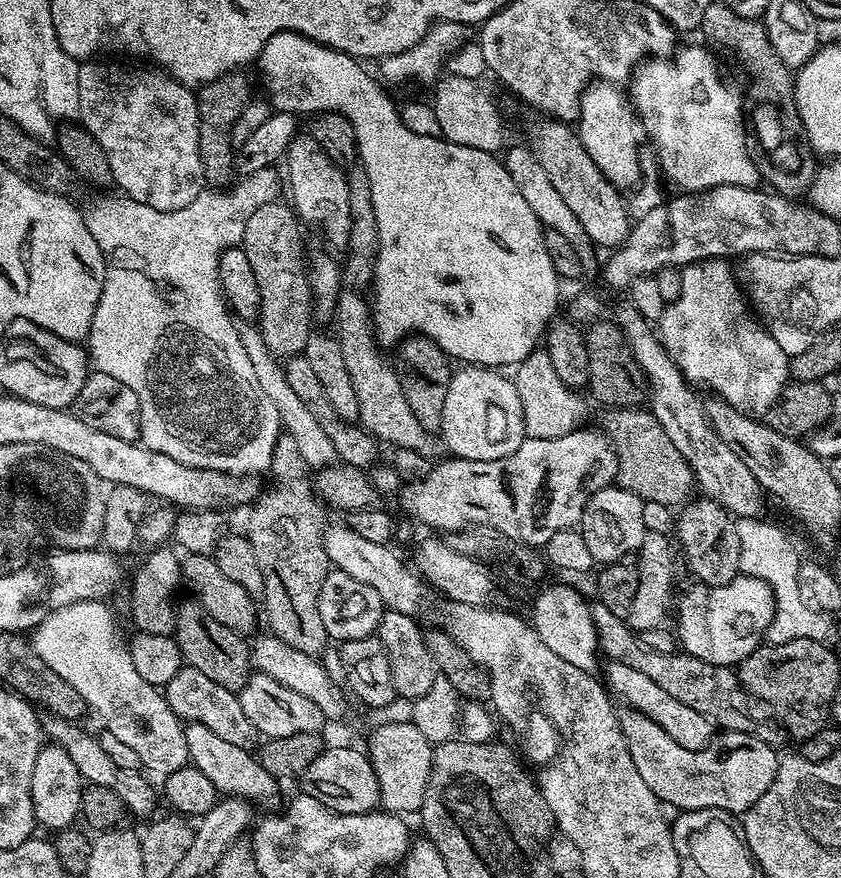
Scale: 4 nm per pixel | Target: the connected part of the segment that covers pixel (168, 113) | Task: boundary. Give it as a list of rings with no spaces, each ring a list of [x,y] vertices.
[[[84,62],[76,69],[78,74],[78,106],[80,107],[78,120],[83,128],[98,142],[98,146],[102,146],[102,150],[110,162],[110,170],[112,171],[115,187],[120,187],[125,192],[123,195],[127,199],[137,200],[146,206],[154,206],[154,210],[160,210],[161,212],[181,210],[182,206],[189,205],[206,188],[204,167],[202,166],[200,147],[198,146],[200,110],[197,97],[189,89],[185,88],[183,84],[178,83],[163,71],[151,70],[152,72],[147,72],[144,68],[119,68],[116,64],[96,63]]]

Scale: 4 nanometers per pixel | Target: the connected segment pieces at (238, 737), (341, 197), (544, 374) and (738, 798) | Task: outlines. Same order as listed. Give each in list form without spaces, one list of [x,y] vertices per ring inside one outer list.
[[[182,666],[174,678],[170,678],[168,684],[163,685],[164,697],[168,700],[170,710],[174,715],[179,716],[181,721],[190,724],[201,724],[214,730],[218,738],[231,742],[233,746],[242,746],[249,750],[257,747],[261,739],[259,730],[246,718],[242,710],[242,702],[235,691],[220,686],[211,678],[206,678],[201,671],[189,666]]]
[[[309,134],[293,137],[286,151],[287,160],[286,188],[292,191],[290,203],[297,216],[305,225],[317,224],[330,243],[347,245],[352,239],[352,215],[348,176],[340,173],[343,172],[341,165],[332,161],[326,150]]]
[[[547,351],[530,353],[521,364],[515,365],[514,383],[522,402],[525,437],[562,438],[577,431],[584,420],[584,400],[564,385],[565,377],[556,372]]]
[[[621,707],[619,720],[630,757],[661,804],[669,803],[677,810],[686,812],[722,808],[733,814],[743,814],[754,802],[758,802],[758,798],[762,798],[766,787],[766,745],[761,736],[728,730],[721,740],[713,738],[702,750],[697,750],[674,742],[674,738],[662,726],[658,726],[658,722],[634,707]]]

